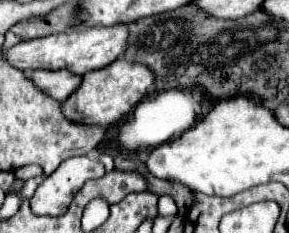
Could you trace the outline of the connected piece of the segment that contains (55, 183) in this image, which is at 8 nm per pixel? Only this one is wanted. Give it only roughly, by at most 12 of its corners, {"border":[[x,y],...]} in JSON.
{"border":[[89,156],[65,160],[29,198],[31,212],[63,216],[81,184],[101,178]]}

